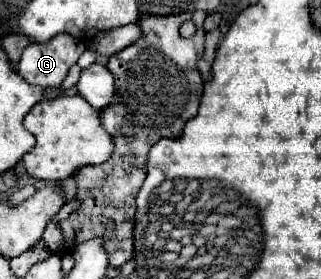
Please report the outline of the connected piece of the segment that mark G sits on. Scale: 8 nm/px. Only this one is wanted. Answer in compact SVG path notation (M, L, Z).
M59 34L47 44L29 44L17 64L17 72L25 82L41 86L43 90L59 88L67 70L79 60L83 50L83 42Z

